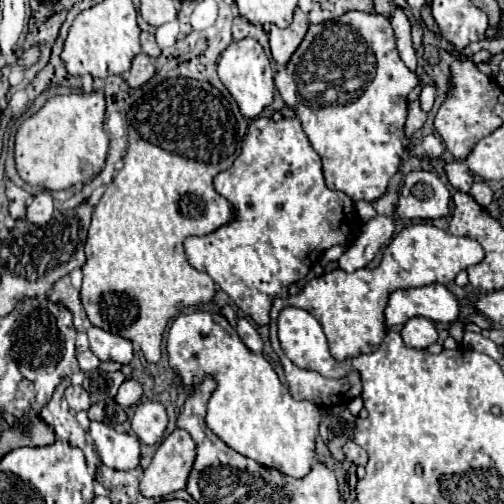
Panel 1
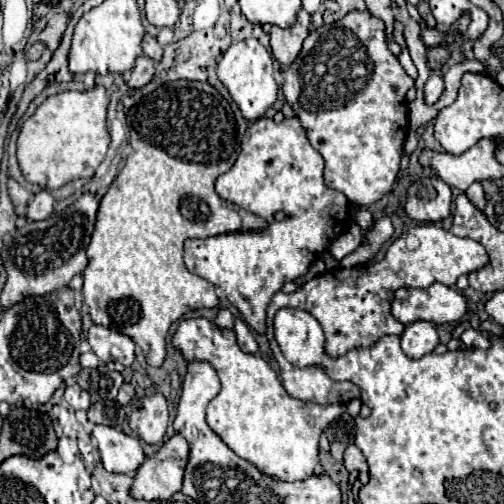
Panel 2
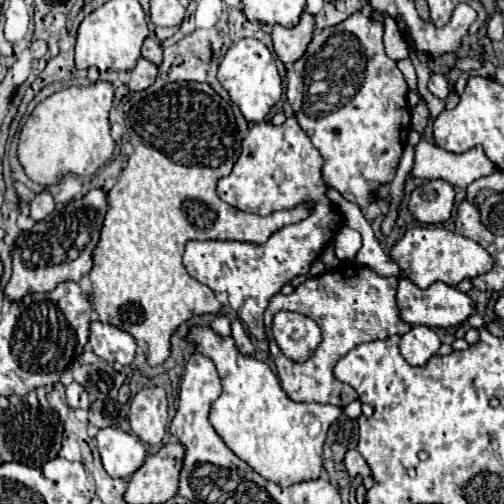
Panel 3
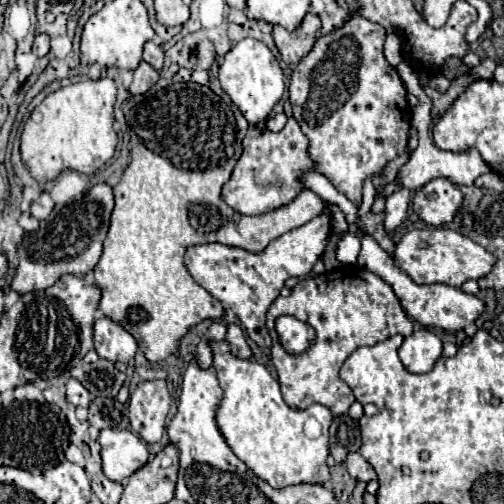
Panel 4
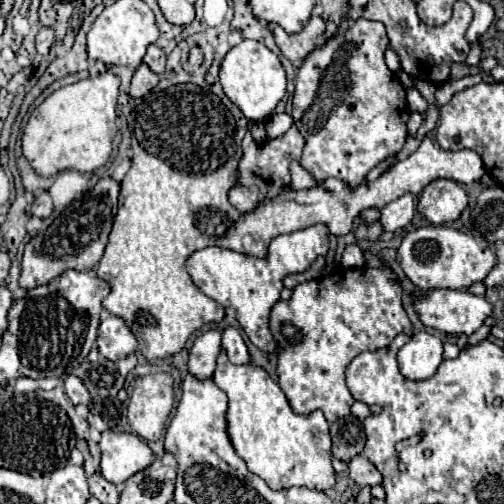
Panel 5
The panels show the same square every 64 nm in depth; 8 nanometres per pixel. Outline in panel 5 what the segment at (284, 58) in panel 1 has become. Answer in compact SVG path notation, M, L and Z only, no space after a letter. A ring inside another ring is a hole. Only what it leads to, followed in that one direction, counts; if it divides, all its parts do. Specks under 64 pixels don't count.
M312 16L298 34L288 34L284 28L274 26L274 38L280 52L298 66L316 48L316 40L324 34L324 28L324 20L320 16Z

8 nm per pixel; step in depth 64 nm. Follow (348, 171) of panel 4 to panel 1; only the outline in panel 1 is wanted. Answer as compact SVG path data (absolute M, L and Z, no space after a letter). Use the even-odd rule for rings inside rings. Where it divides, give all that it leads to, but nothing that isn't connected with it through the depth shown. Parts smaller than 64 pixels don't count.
M346 12L342 14L340 18L336 20L330 20L330 22L320 22L320 24L310 24L302 44L296 48L296 52L292 54L290 62L282 68L278 68L276 76L274 76L274 86L276 90L280 92L282 100L286 102L288 108L294 108L296 116L300 118L302 122L302 128L312 144L312 148L320 154L322 158L322 172L324 172L324 180L326 180L326 186L332 188L332 190L340 190L340 192L346 192L354 202L358 200L378 200L384 192L386 192L386 186L390 182L390 178L394 176L394 172L398 170L400 166L400 158L404 154L404 142L406 142L406 136L404 136L404 122L406 122L406 116L408 116L408 94L420 84L418 80L418 74L412 72L398 56L398 50L396 50L396 36L394 36L394 30L392 30L392 24L386 16L380 16L380 14L366 14L366 12Z

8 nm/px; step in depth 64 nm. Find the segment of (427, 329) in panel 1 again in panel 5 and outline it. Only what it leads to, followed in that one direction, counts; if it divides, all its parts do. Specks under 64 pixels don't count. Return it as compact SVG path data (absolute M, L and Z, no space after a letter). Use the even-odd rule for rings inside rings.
M416 332L400 350L400 372L410 380L426 380L434 376L442 362L442 340L428 332Z

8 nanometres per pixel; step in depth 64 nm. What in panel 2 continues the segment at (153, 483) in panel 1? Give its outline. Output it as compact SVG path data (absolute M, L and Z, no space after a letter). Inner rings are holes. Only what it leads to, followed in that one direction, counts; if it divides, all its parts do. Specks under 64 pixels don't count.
M174 434L166 440L162 448L136 470L132 496L158 502L170 500L172 494L182 490L188 452L190 448L184 436Z

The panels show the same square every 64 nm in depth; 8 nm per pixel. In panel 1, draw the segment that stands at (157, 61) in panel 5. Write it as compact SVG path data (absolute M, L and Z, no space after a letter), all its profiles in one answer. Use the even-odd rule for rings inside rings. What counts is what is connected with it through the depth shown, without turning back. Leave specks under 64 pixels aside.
M142 32L140 42L142 42L142 52L144 54L148 54L150 58L160 56L160 48L158 48L158 44L156 44L156 40L154 40L154 36L150 32Z

